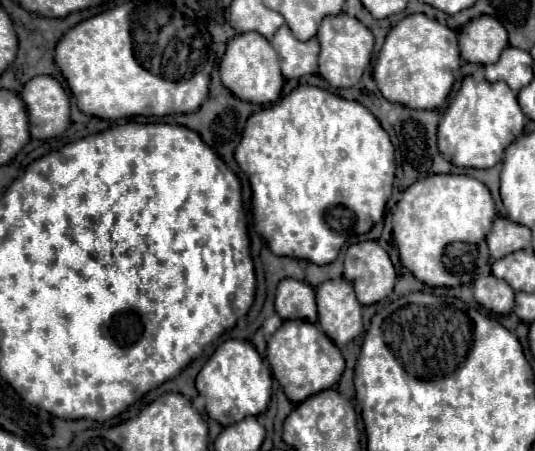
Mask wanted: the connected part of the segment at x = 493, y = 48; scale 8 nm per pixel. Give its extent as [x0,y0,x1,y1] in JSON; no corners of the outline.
[458,16,508,64]

